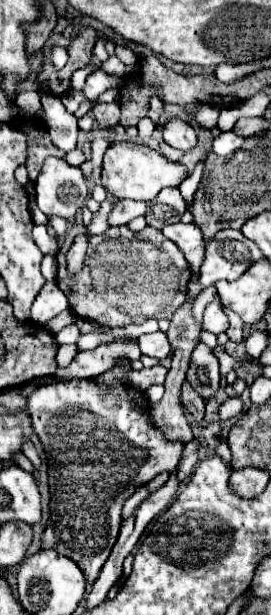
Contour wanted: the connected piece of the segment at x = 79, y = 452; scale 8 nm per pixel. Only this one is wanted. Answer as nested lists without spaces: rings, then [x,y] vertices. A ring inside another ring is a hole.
[[[90,380],[44,384],[30,394],[26,408],[30,410],[34,432],[44,444],[50,476],[50,522],[42,534],[42,548],[56,548],[58,554],[72,558],[84,572],[90,588],[118,538],[122,522],[120,512],[126,498],[130,498],[136,488],[144,486],[158,474],[176,470],[184,444],[168,442],[150,424],[144,424],[144,420],[148,420],[146,394],[126,386],[124,382],[114,382],[110,386],[100,386]],[[102,390],[114,390],[114,394],[104,396]],[[122,390],[130,390],[130,394],[136,396],[136,402],[132,404],[128,398],[122,398]]]

